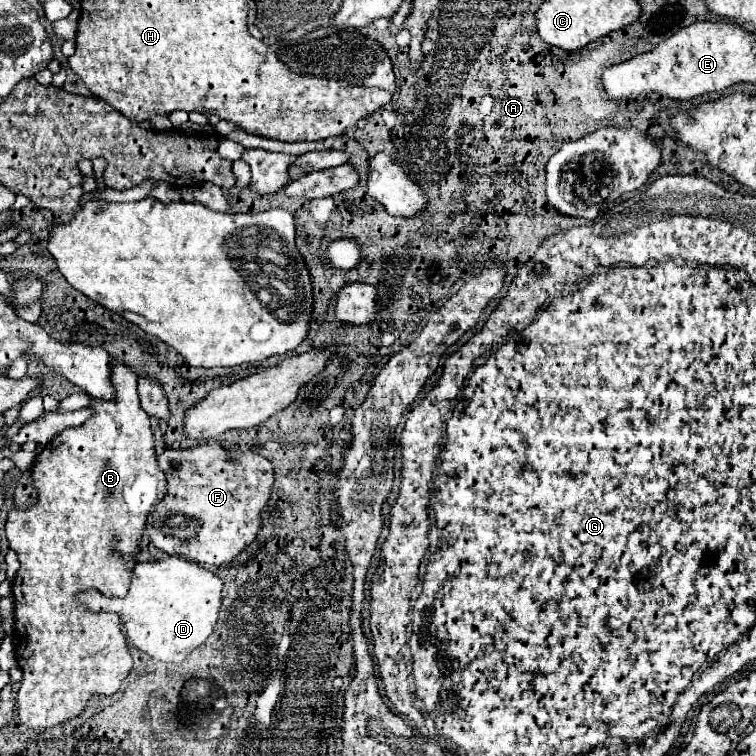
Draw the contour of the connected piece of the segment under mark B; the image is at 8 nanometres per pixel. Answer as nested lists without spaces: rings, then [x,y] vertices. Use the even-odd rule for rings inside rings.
[[[111,358],[111,370],[113,370],[113,386],[117,390],[117,402],[103,402],[99,398],[93,398],[91,408],[95,410],[95,416],[91,416],[83,426],[79,428],[67,428],[63,434],[59,434],[55,440],[51,440],[43,452],[37,454],[37,460],[33,464],[31,476],[35,482],[35,488],[39,492],[39,502],[35,506],[31,506],[29,510],[17,510],[11,508],[5,530],[7,530],[7,540],[9,546],[17,552],[21,568],[13,580],[13,596],[15,596],[15,630],[13,630],[13,644],[15,644],[15,654],[17,654],[17,664],[23,670],[23,680],[21,680],[21,688],[17,694],[17,708],[19,708],[19,718],[25,726],[31,728],[53,728],[59,726],[75,716],[79,716],[87,702],[95,696],[113,696],[119,688],[121,682],[129,676],[131,668],[133,668],[133,658],[129,652],[129,644],[123,636],[121,630],[121,616],[119,614],[105,614],[105,612],[91,612],[85,604],[77,602],[77,594],[85,592],[89,588],[99,590],[105,596],[117,596],[123,598],[129,590],[131,584],[131,576],[133,576],[133,568],[137,564],[137,556],[139,556],[139,544],[141,544],[141,536],[147,524],[149,514],[153,512],[153,508],[165,498],[167,494],[167,478],[163,474],[163,470],[157,466],[157,454],[155,454],[155,440],[151,434],[151,424],[149,424],[149,416],[143,412],[141,404],[139,404],[139,394],[137,394],[137,374],[127,368],[125,364],[117,364]]]

